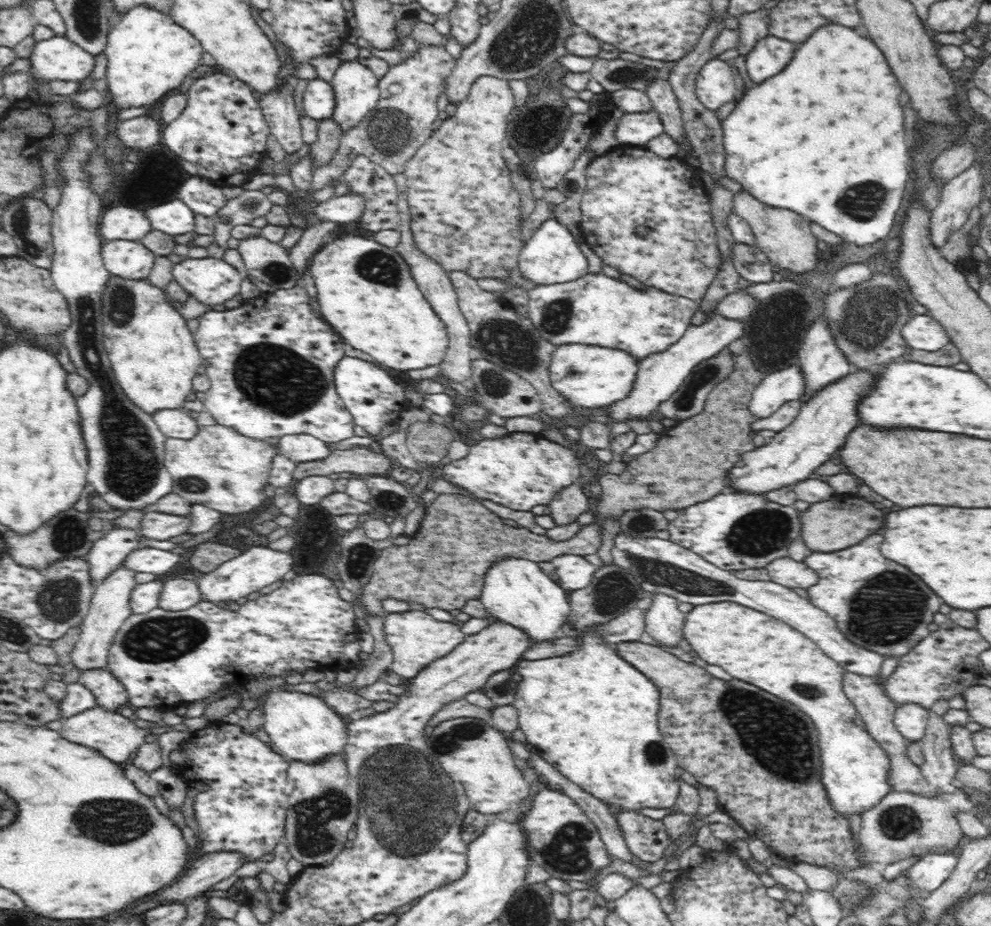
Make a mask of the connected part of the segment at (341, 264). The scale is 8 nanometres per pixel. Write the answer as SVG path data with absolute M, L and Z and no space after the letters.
M346 234L325 244L308 263L317 288L317 301L324 320L350 346L369 354L380 365L394 371L410 371L439 366L444 360L449 338L445 324L421 293L401 254L372 238Z

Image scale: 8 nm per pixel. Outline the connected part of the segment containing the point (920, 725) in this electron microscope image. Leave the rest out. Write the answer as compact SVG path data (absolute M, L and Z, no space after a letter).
M902 704L895 710L893 723L904 738L913 742L924 738L928 719L929 709L919 704Z

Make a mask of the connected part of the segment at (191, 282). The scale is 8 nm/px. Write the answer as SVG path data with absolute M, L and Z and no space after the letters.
M184 258L173 264L173 280L198 303L206 306L224 304L240 292L243 276L224 259Z

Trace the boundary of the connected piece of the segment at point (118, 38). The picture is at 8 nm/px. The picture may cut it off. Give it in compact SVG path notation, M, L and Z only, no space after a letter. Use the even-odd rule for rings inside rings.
M134 6L129 12L123 14L122 20L111 28L105 44L107 60L106 77L107 93L112 96L112 104L116 108L134 108L134 106L152 106L160 98L164 98L174 88L182 86L182 82L188 78L192 70L196 70L200 64L203 46L186 29L174 23L169 14L149 6Z

